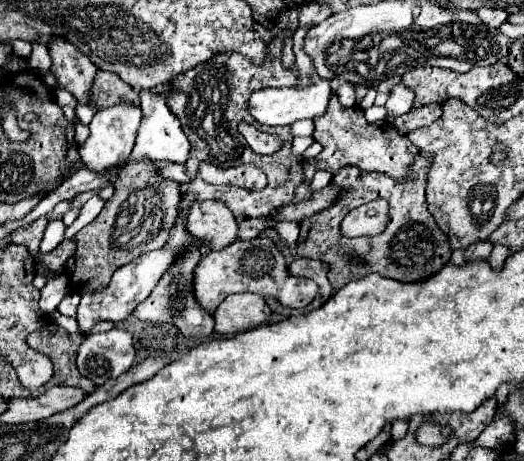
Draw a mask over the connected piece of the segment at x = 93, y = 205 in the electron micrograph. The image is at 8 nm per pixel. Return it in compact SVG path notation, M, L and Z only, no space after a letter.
M99 195L91 197L91 199L81 207L81 213L79 213L79 217L75 219L75 223L71 223L71 225L67 227L67 231L65 231L65 239L71 239L81 227L85 227L87 223L91 223L91 221L99 215L99 211L103 209L103 205L105 205L105 201L103 201Z

